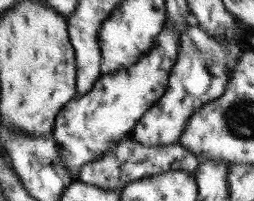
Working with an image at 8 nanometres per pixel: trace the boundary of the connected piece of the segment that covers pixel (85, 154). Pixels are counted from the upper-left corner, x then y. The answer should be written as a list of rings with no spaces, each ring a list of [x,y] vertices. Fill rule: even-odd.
[[[166,20],[163,30],[155,38],[149,52],[130,66],[125,66],[108,76],[100,76],[91,92],[68,101],[55,119],[51,137],[60,148],[61,162],[70,169],[77,180],[79,168],[87,162],[102,157],[123,136],[131,133],[142,116],[167,90],[170,69],[177,61],[180,37],[175,24]]]

